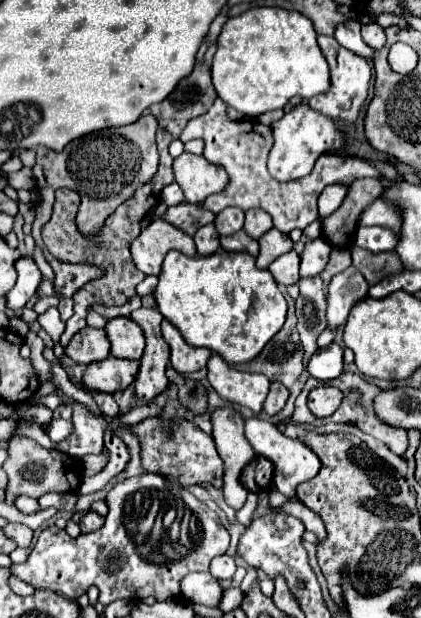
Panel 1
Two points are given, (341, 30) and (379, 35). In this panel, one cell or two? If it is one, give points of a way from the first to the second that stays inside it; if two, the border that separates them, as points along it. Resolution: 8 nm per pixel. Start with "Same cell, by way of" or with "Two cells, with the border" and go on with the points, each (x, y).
Two cells, with the border (362, 25), (360, 31), (363, 42), (365, 42), (365, 44), (367, 44), (367, 46), (369, 46), (369, 48), (372, 48), (374, 51)

